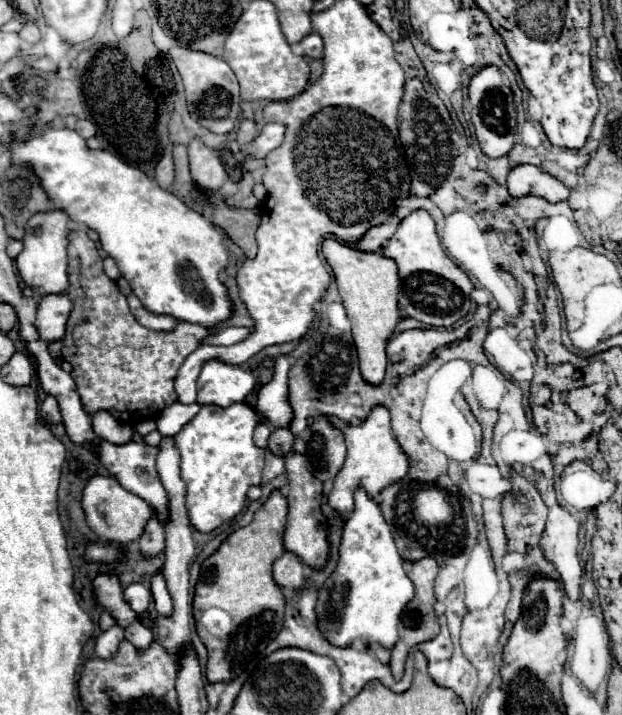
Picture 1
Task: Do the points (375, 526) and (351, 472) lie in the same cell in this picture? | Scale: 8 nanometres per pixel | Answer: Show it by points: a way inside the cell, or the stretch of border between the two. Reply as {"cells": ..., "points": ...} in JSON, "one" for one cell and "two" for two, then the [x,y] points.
{"cells":"two","points":[[345,518],[351,515],[351,512],[354,510],[354,493],[359,486],[365,488],[369,496],[375,498]]}

